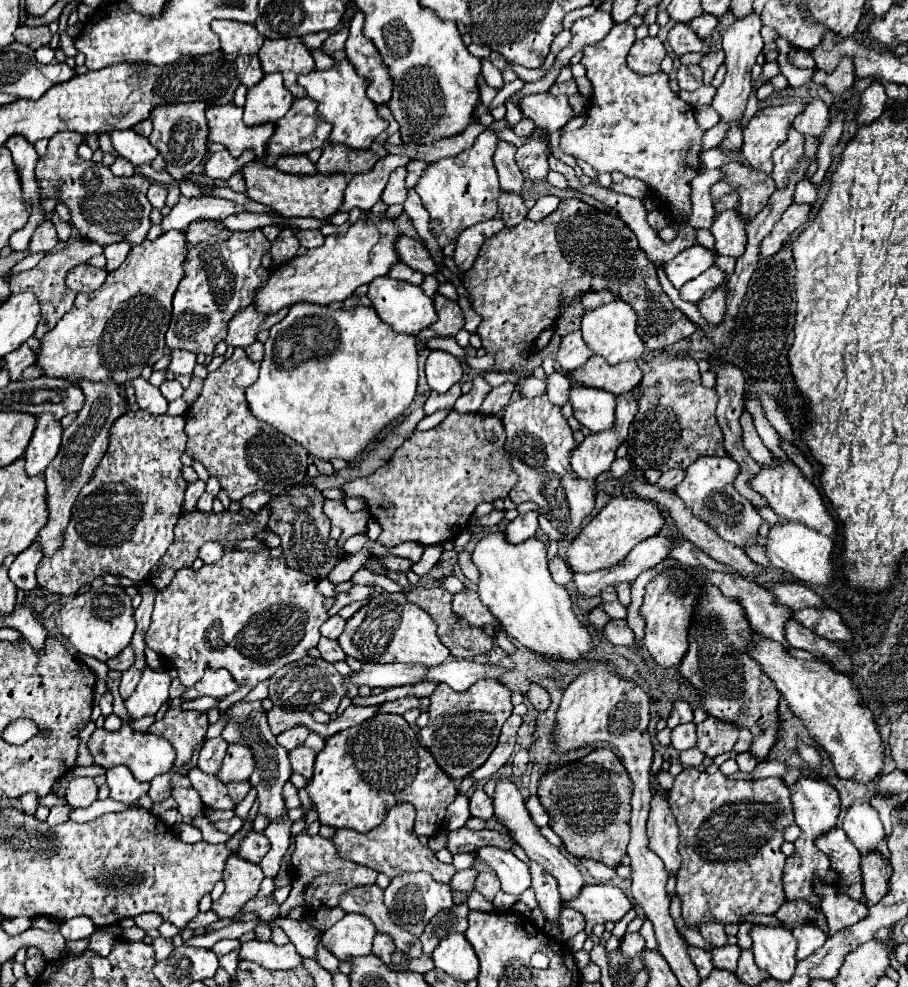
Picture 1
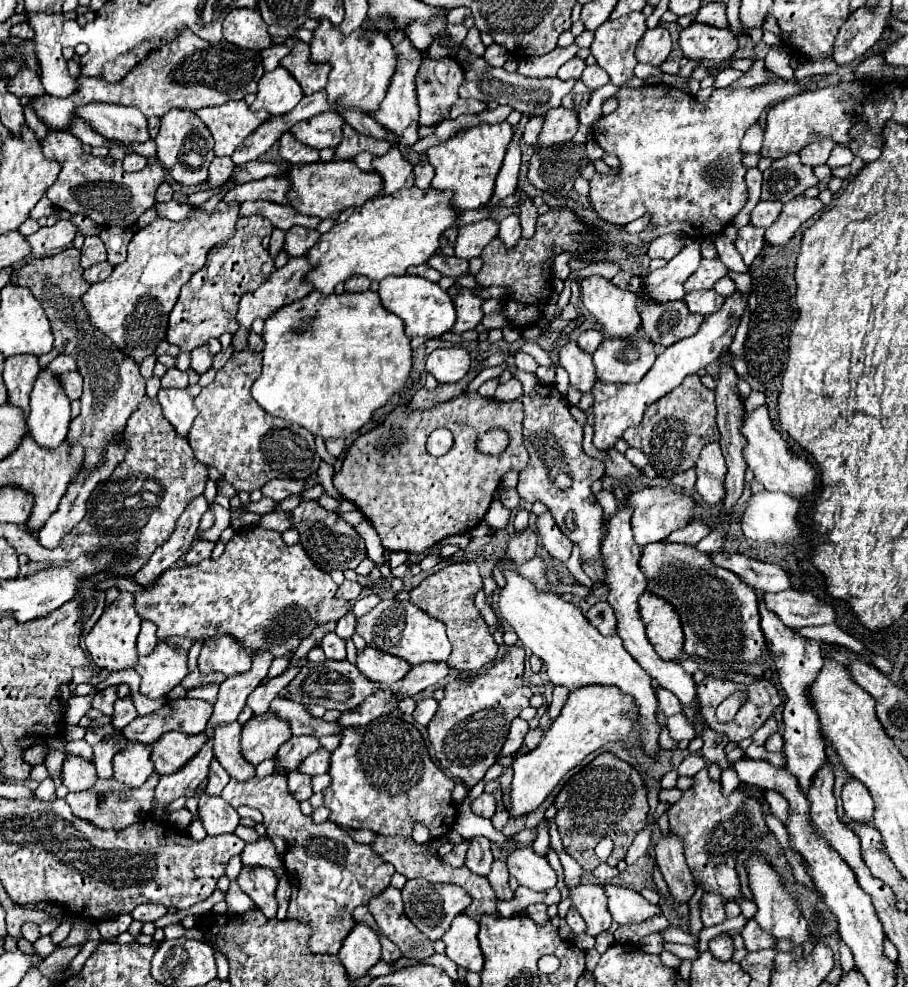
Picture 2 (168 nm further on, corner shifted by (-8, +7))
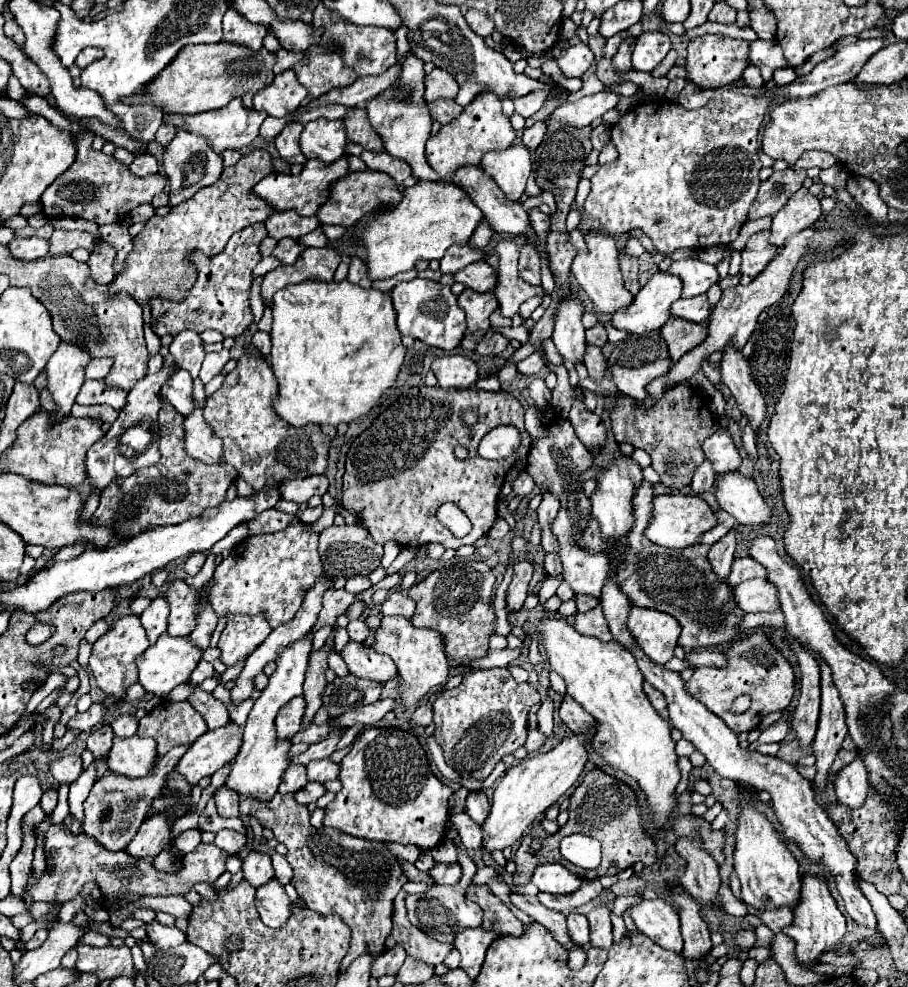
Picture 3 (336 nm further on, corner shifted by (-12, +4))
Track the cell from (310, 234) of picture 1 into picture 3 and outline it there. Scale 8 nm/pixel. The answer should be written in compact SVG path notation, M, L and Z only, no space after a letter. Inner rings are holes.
M283 238L283 240L279 240L277 248L273 250L273 256L277 256L281 260L281 264L293 264L293 262L297 262L297 258L303 252L305 252L305 246L299 244L299 240Z

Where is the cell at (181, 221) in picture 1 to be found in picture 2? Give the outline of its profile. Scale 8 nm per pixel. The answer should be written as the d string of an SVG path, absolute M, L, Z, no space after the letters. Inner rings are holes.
M265 177L259 181L249 181L243 185L235 185L223 201L227 203L243 203L243 201L255 201L255 199L265 199L273 203L287 203L287 191L291 189L291 181L287 177Z

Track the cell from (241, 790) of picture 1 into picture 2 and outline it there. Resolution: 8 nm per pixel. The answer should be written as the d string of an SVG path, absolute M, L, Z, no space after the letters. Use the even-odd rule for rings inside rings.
M237 721L229 725L217 725L213 733L213 753L223 769L237 781L247 781L255 775L255 767L249 765L241 753L241 725Z

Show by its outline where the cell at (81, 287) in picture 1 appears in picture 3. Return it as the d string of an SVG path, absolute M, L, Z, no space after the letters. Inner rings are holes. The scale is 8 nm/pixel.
M101 242L101 248L97 248L97 252L91 252L89 258L89 268L91 268L91 276L95 282L99 284L111 284L115 274L113 274L113 258L115 258L115 250L111 246L107 246L105 242Z

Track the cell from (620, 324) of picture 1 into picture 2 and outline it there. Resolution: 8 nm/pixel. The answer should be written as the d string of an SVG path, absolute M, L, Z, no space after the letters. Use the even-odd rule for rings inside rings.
M591 275L581 281L581 303L611 337L627 337L637 331L641 317L635 307L637 295L617 289L609 279Z

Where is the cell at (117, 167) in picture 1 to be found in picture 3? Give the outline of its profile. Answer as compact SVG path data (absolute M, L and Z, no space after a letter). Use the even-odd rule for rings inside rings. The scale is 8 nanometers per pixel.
M151 154L135 156L135 160L133 160L133 164L129 166L129 170L131 170L135 176L155 174L155 172L157 172L157 160L155 160Z

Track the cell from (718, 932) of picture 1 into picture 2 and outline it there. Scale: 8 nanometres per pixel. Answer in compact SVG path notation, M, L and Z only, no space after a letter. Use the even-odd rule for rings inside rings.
M705 893L701 899L701 919L705 927L713 927L723 923L725 917L725 899L717 897L717 893Z

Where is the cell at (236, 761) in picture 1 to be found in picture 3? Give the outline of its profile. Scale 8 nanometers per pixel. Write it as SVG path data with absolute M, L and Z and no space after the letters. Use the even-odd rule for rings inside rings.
M297 696L293 700L289 700L289 704L285 704L285 708L281 708L281 712L275 718L275 730L277 730L277 740L285 740L285 738L293 738L299 728L301 728L301 720L305 714L305 700L303 696Z

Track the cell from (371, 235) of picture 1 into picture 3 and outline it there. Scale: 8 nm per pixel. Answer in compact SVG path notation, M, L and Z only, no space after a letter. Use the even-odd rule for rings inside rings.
M423 180L405 188L399 204L379 208L357 222L351 236L351 248L365 248L367 276L371 280L385 280L413 270L419 260L441 260L451 244L465 244L471 238L481 218L483 212L457 184Z

